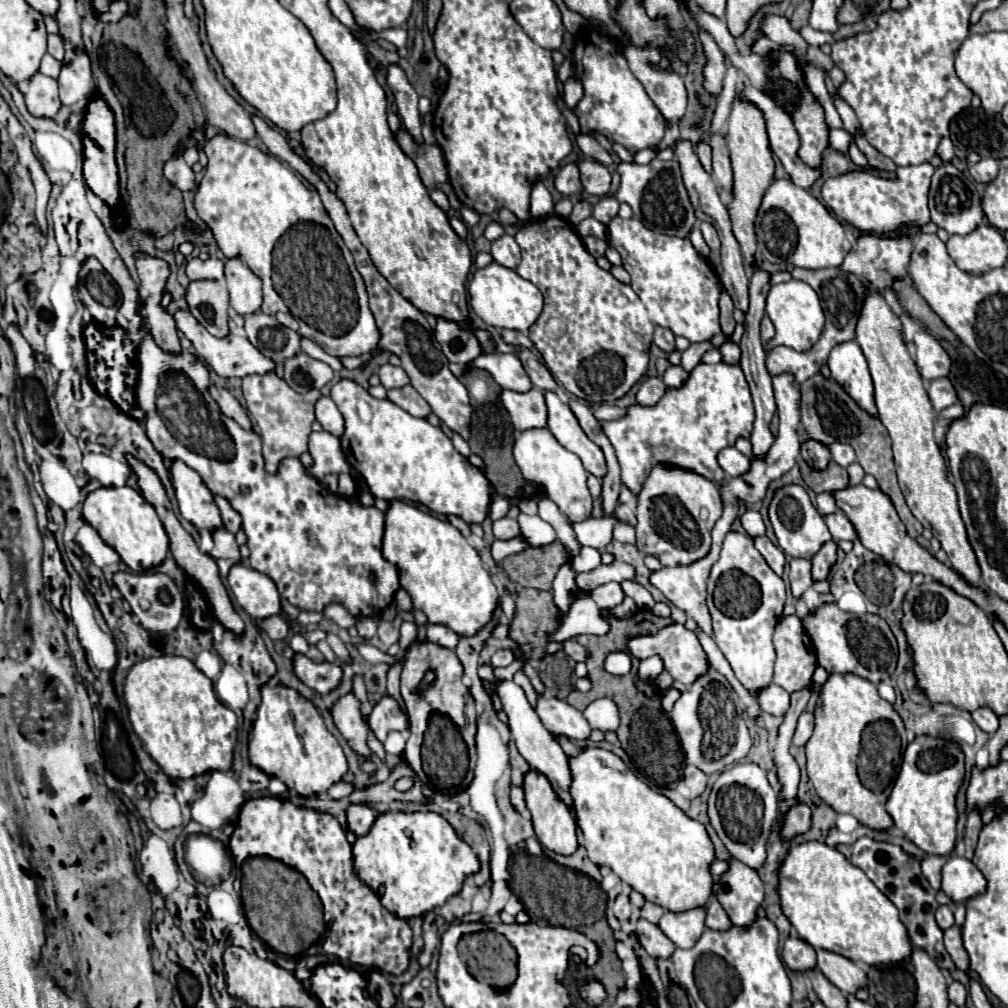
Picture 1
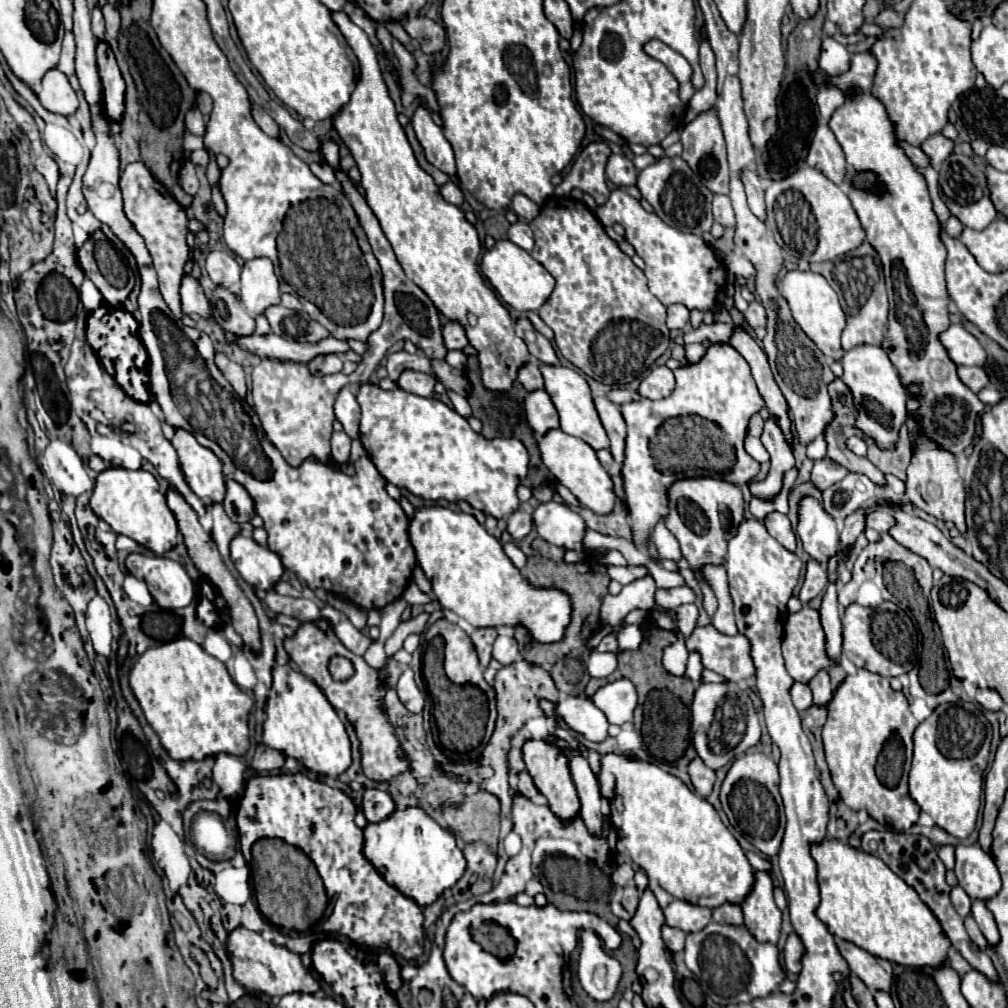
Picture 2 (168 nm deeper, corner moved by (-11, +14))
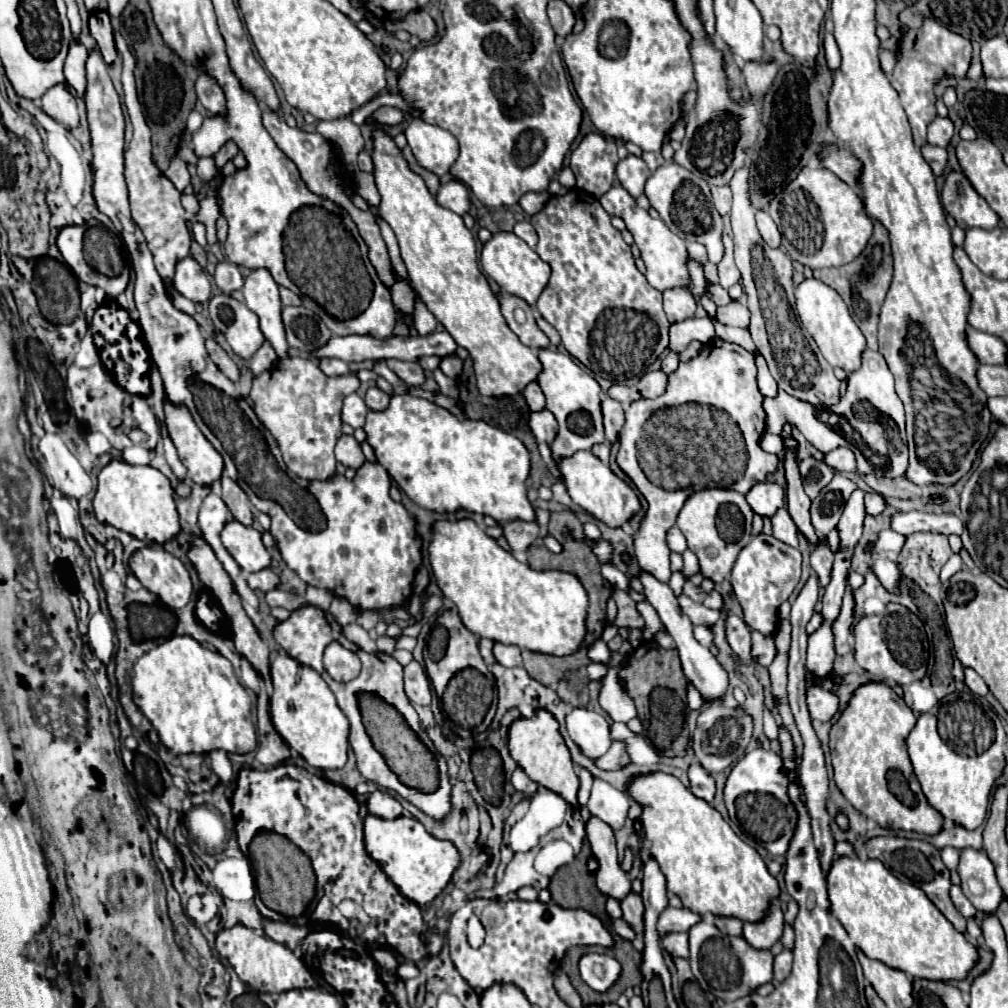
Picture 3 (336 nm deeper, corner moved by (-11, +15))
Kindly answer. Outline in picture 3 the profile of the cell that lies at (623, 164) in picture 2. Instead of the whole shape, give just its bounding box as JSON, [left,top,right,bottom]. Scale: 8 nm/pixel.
[615,155,651,197]

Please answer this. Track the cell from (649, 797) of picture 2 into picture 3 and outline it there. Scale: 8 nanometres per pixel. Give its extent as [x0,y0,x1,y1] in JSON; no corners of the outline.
[627,771,779,921]

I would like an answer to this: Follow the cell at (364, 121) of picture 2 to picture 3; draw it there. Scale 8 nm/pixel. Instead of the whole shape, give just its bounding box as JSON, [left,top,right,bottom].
[371,127,541,397]

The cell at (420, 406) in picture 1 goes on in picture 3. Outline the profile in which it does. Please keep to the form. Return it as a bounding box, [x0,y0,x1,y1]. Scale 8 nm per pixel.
[387,359,425,387]

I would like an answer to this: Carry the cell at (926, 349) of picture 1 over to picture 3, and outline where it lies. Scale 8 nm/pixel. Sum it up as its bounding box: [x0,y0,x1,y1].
[967,327,1007,365]

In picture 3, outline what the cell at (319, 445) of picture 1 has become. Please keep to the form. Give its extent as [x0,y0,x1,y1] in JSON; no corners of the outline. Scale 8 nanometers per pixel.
[335,435,365,467]

